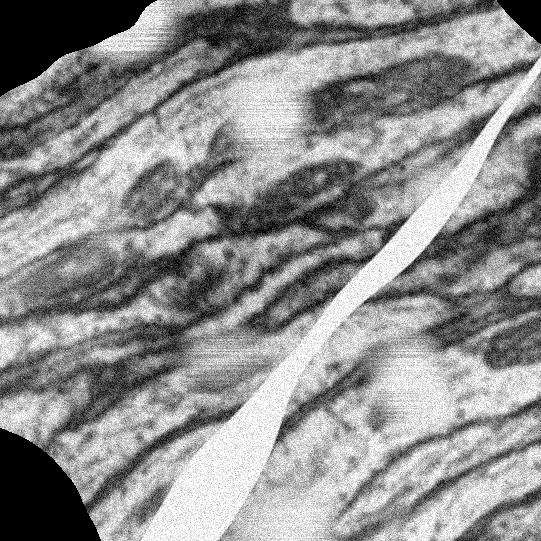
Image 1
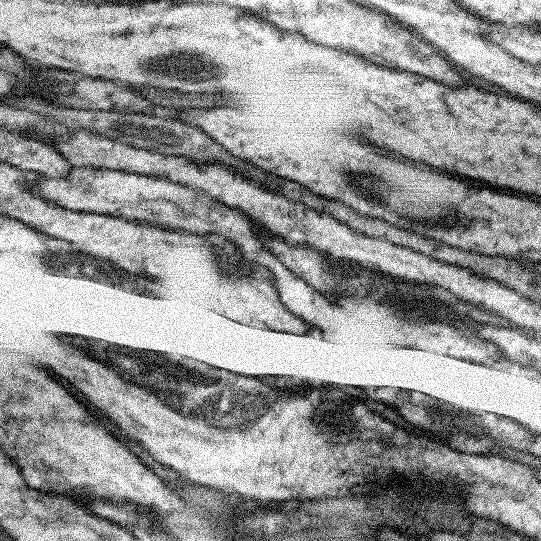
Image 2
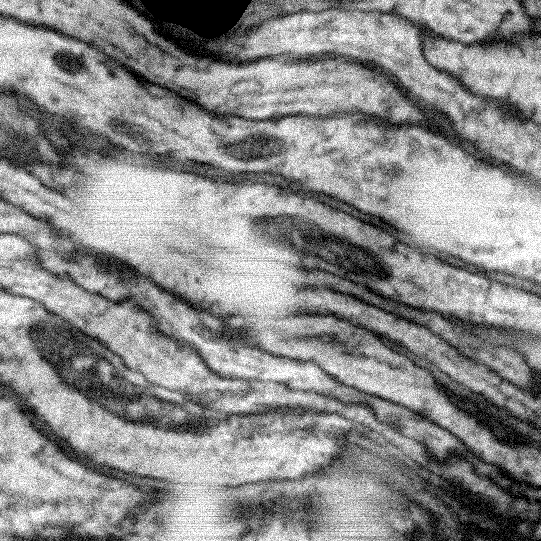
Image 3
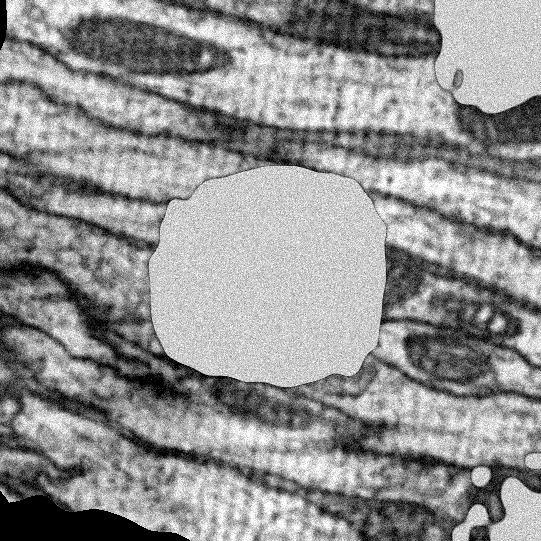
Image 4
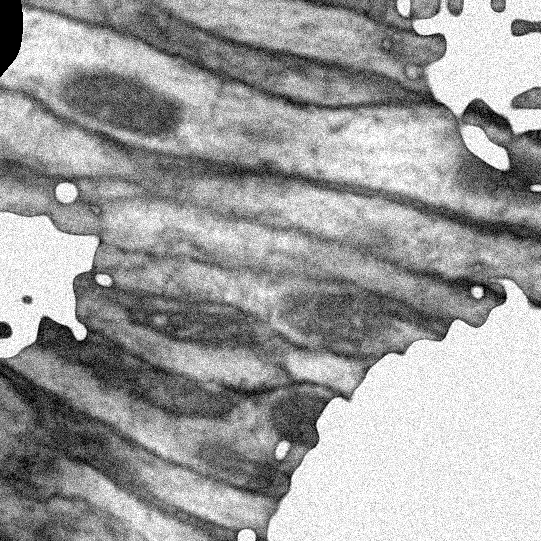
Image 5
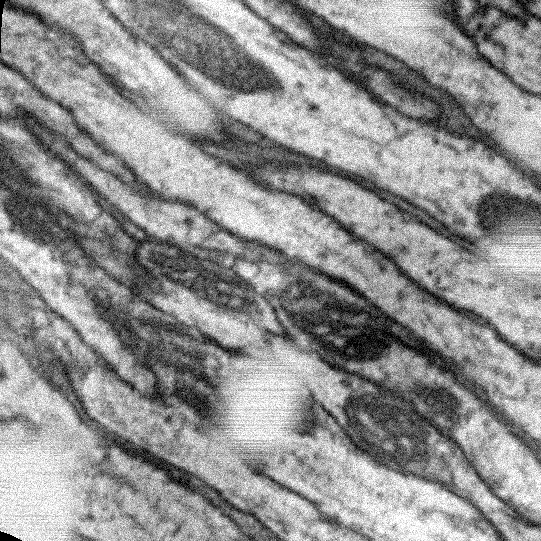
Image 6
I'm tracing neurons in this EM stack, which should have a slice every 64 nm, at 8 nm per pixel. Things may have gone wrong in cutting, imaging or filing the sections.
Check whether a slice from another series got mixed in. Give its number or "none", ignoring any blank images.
none

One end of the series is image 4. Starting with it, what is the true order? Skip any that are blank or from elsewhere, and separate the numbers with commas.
4, 6, 5, 1, 2, 3

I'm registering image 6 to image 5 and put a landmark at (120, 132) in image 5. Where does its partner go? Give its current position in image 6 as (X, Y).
(188, 69)

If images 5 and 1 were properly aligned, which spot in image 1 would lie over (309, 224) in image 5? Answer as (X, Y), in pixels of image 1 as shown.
(277, 344)

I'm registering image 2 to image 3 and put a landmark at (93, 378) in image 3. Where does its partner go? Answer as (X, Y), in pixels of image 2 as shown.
(135, 363)

